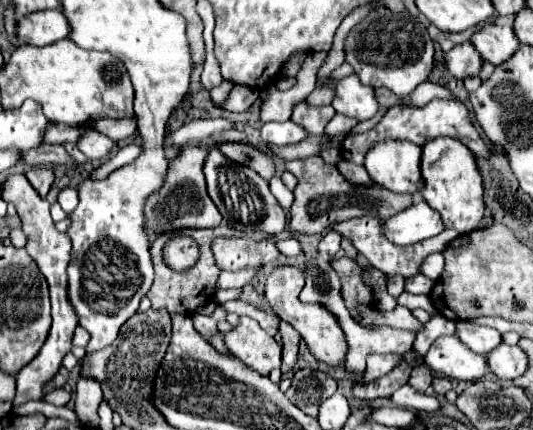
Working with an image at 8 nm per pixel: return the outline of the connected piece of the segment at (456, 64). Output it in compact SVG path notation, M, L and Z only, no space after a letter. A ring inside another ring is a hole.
M463 42L463 44L455 46L453 50L449 50L445 54L445 62L447 62L449 72L461 80L469 78L469 76L477 76L483 66L483 58L471 42Z

